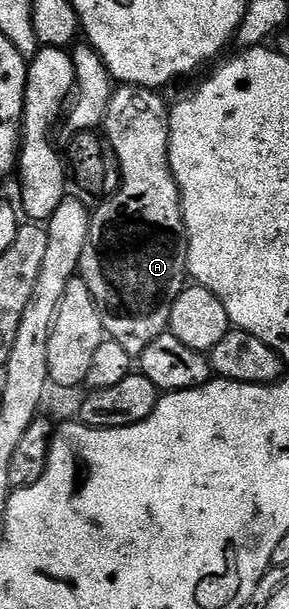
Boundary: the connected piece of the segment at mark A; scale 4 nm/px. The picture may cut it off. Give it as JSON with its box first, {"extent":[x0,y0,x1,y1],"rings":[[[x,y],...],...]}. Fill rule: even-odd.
{"extent":[78,84,188,358],"rings":[[[124,84],[115,87],[112,98],[110,99],[110,105],[108,106],[108,114],[104,121],[104,135],[109,140],[112,150],[120,162],[122,184],[114,195],[105,197],[99,203],[102,205],[98,209],[96,207],[93,209],[90,218],[90,229],[88,230],[88,242],[84,246],[84,254],[78,263],[78,275],[82,277],[82,280],[86,283],[88,290],[92,294],[92,298],[96,302],[105,335],[109,339],[120,342],[120,346],[124,346],[124,350],[128,350],[128,354],[132,358],[141,357],[142,352],[148,350],[148,346],[152,342],[156,342],[156,338],[160,338],[168,331],[173,304],[176,302],[177,296],[181,294],[182,290],[188,284],[186,227],[184,226],[184,214],[182,213],[182,195],[178,189],[174,171],[170,169],[170,108],[162,95],[163,93],[161,91],[145,88],[144,86],[136,86],[135,84]]]}

